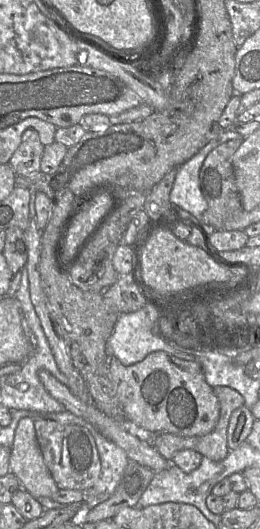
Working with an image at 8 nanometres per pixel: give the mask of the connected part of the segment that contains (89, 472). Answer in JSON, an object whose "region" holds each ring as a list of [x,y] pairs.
{"region":[[[37,417],[34,427],[44,462],[59,489],[85,491],[98,481],[101,462],[94,437],[87,428],[44,417]]]}

